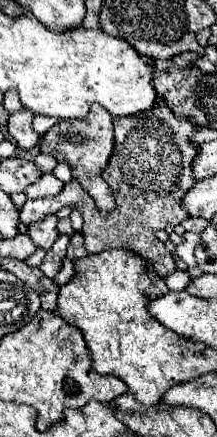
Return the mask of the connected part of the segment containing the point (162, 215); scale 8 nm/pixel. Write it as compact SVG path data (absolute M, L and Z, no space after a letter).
M158 97L158 105L150 115L128 115L122 119L112 119L114 123L114 151L110 155L110 163L106 165L102 177L114 191L116 207L110 213L98 211L96 203L82 191L80 183L72 179L64 185L62 193L56 197L28 199L20 209L20 223L34 223L34 219L42 219L46 213L56 213L64 205L72 205L82 213L84 227L84 247L88 253L100 253L104 249L122 247L134 251L152 263L158 275L168 277L176 271L176 263L170 257L164 243L156 237L156 231L176 227L184 219L188 219L186 209L182 207L182 199L190 187L194 187L196 179L192 173L194 159L198 157L198 143L194 141L196 127L188 119L174 117L168 109L166 101Z

